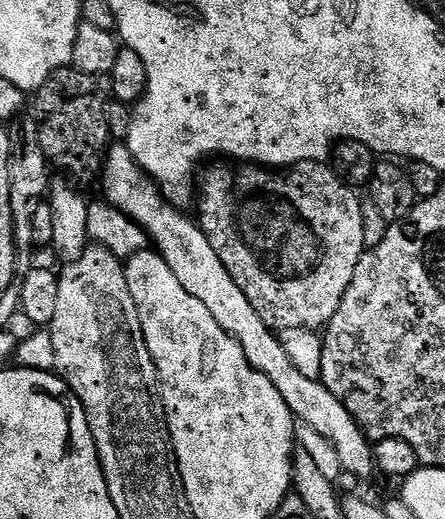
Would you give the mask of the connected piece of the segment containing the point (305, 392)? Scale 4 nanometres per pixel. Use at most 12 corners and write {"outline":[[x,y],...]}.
{"outline":[[130,145],[108,149],[102,197],[147,233],[185,292],[241,344],[344,471],[376,473],[345,404],[297,368],[198,221]]}

